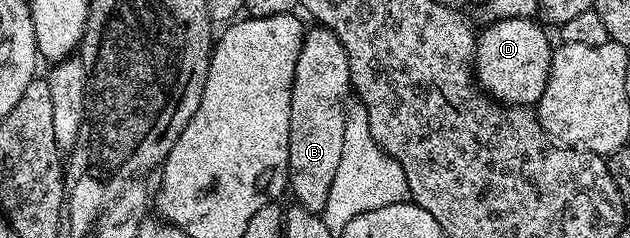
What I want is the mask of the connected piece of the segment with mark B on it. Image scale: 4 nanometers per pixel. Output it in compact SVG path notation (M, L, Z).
M309 27L304 34L298 62L295 63L287 142L289 189L297 199L297 205L308 212L323 213L329 198L342 154L344 113L350 91L349 60L341 42L326 27Z

